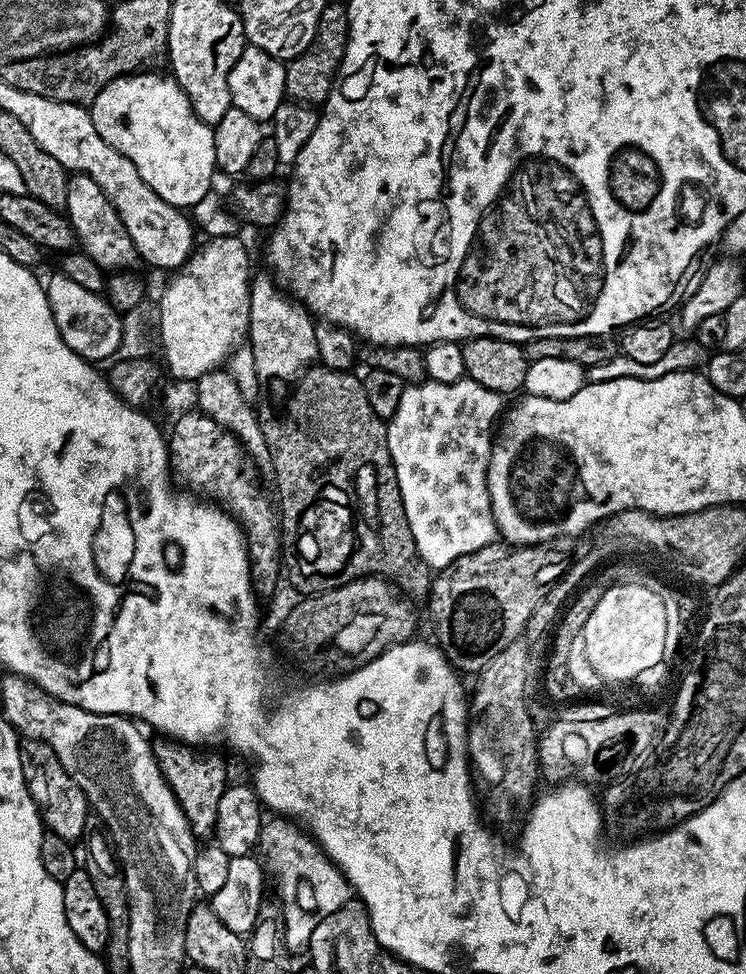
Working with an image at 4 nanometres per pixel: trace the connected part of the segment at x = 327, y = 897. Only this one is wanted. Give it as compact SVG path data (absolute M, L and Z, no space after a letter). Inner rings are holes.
M265 823L261 827L258 852L280 891L278 900L284 914L284 939L289 949L304 950L310 942L310 934L314 934L314 926L343 906L345 897L336 895L346 888L346 881L340 869L320 851L311 835L305 834L295 823L276 823L280 824Z

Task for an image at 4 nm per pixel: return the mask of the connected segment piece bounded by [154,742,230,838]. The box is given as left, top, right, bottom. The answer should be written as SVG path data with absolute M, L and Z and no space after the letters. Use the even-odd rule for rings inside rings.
M176 742L156 744L156 763L160 766L160 773L176 795L176 801L182 806L186 818L192 827L192 833L197 838L211 837L216 831L218 818L218 798L222 798L230 777L224 769L224 764L216 756L199 756L199 751L188 746L181 746Z

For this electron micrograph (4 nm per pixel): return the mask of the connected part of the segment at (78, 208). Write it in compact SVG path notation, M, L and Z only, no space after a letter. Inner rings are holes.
M72 174L68 177L68 189L66 190L66 215L72 223L72 229L76 231L76 239L79 247L86 255L97 263L103 270L128 270L137 263L136 247L110 198L94 182L94 178L83 174Z

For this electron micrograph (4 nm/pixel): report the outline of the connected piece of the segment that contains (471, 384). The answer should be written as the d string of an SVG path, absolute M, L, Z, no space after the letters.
M467 378L449 384L425 379L405 387L394 418L387 421L388 449L398 474L406 522L410 522L416 552L428 563L429 569L446 569L458 558L482 550L497 539L498 529L488 489L488 467L494 433L506 408L504 400L501 393L486 390L486 386L478 386L478 382Z

